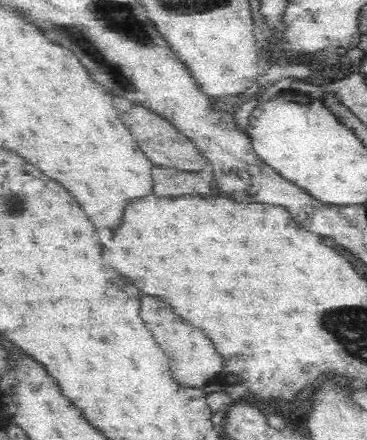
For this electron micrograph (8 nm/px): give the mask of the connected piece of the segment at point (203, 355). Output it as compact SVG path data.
M142 296L140 300L140 316L146 328L154 334L158 344L164 348L172 362L172 376L176 382L184 386L196 388L206 387L206 384L216 378L216 374L223 372L222 356L216 352L212 342L204 336L200 328L194 328L182 322L170 308L164 308L164 302L156 296Z

